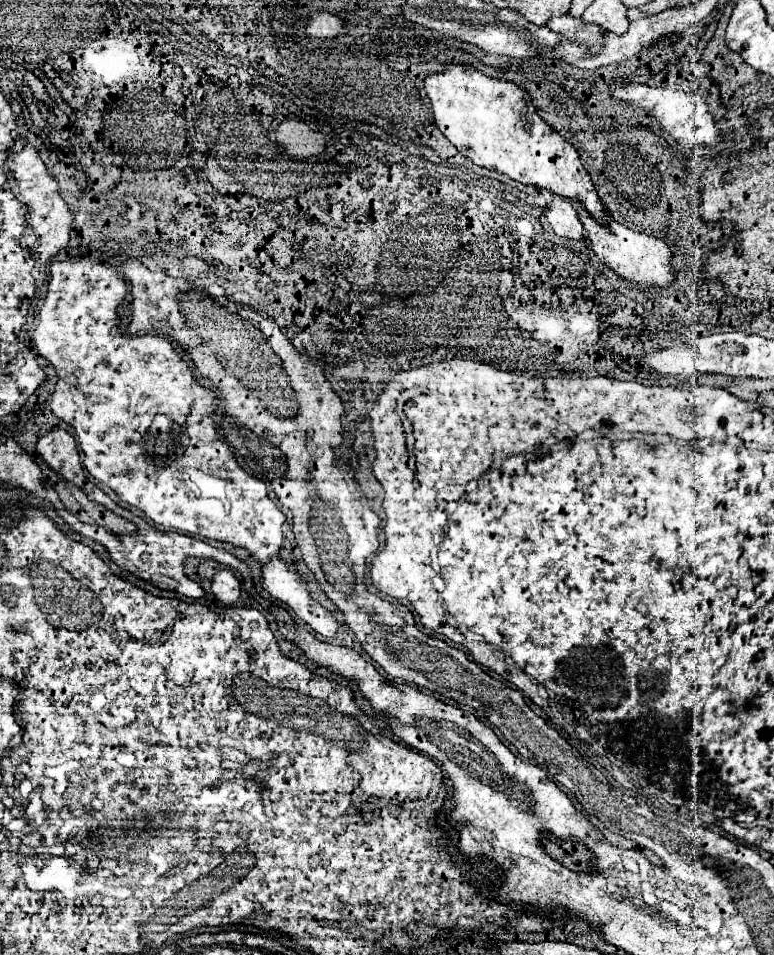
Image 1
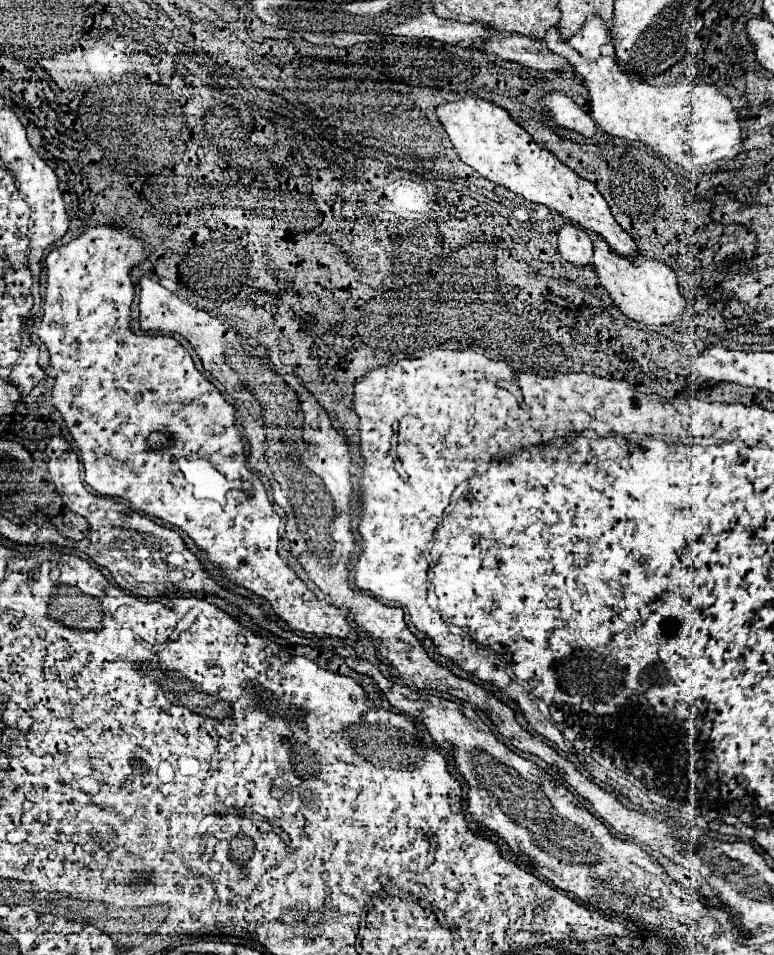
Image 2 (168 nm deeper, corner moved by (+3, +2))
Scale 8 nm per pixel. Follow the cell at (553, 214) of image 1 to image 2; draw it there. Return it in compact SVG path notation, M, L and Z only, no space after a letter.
M567 221L557 235L559 235L559 253L563 261L575 267L593 265L593 259L591 259L593 243L591 243L591 237L583 229L577 229L577 225Z

